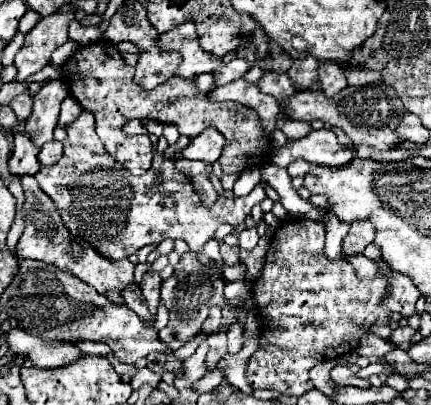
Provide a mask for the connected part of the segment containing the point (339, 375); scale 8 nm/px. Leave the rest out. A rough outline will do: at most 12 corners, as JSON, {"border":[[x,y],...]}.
{"border":[[345,366],[331,368],[331,380],[347,386],[371,386]]}

